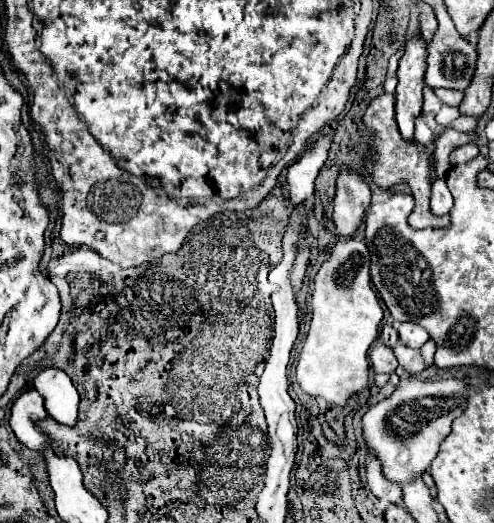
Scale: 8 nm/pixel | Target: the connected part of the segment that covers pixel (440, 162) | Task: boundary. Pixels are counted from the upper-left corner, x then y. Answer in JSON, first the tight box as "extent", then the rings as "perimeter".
{"extent":[432,128,476,178],"perimeter":[[[446,128],[446,130],[438,136],[436,148],[434,148],[434,154],[432,154],[432,158],[434,158],[434,170],[436,170],[436,176],[438,176],[438,178],[446,178],[446,172],[450,170],[450,162],[448,162],[450,152],[452,152],[454,148],[462,146],[462,144],[472,142],[474,138],[476,138],[474,132],[472,132],[472,134],[462,134],[462,132],[458,132],[458,130],[454,130],[454,128]]]}

